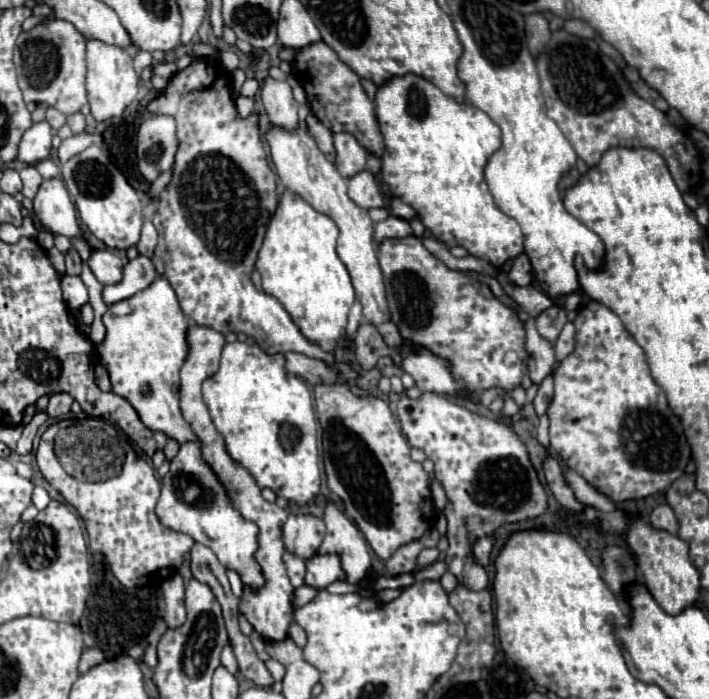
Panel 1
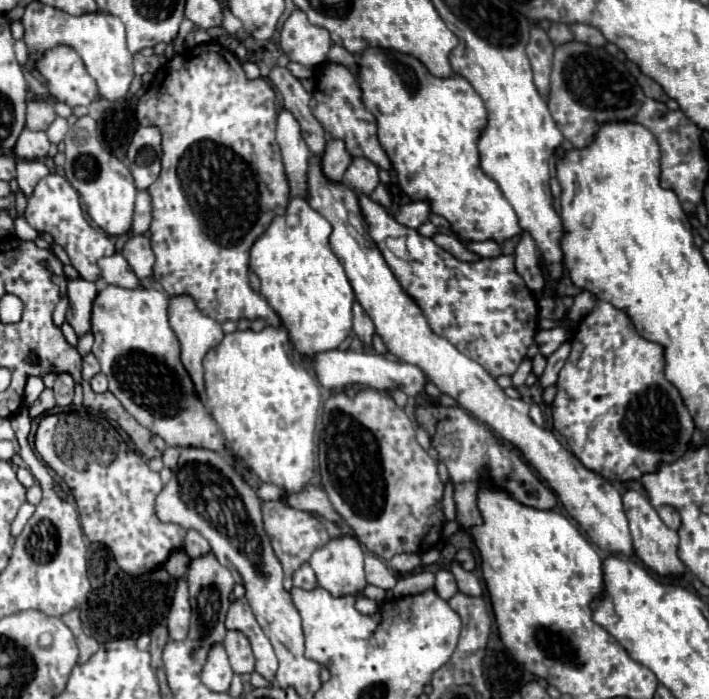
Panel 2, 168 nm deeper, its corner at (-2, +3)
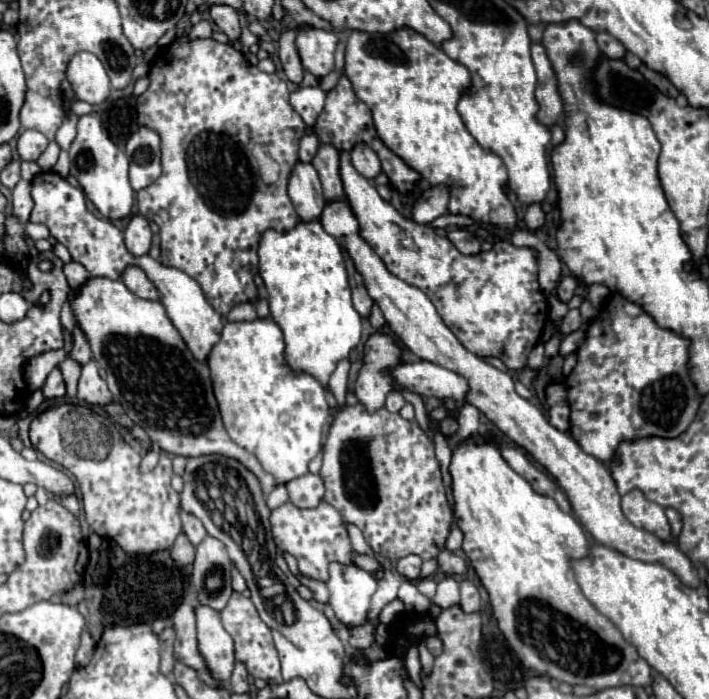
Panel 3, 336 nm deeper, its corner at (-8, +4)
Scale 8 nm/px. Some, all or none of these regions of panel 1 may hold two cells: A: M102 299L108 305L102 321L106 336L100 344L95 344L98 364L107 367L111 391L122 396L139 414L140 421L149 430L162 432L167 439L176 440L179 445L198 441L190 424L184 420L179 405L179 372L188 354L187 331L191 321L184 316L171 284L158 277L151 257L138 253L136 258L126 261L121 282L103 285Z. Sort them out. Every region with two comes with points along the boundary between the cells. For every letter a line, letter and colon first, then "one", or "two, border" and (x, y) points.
A: two, border (157, 277), (150, 285), (136, 291), (129, 297), (108, 305)

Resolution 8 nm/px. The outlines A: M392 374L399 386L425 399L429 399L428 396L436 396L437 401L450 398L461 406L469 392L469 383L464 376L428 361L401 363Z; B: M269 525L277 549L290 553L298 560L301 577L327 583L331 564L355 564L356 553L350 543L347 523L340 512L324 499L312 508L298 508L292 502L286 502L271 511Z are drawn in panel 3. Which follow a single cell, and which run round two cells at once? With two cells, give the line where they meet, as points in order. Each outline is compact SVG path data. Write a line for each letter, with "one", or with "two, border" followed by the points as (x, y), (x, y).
A: one
B: one

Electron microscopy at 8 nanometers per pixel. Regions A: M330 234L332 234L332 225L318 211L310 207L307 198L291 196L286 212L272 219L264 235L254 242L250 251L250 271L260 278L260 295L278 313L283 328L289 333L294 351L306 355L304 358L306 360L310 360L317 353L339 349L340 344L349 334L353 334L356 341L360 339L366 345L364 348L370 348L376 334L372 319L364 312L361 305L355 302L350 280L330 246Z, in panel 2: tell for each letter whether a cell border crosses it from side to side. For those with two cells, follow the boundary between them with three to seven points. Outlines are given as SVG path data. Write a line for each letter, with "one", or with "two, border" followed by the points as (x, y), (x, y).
A: two, border (355, 302), (352, 306), (352, 333)

